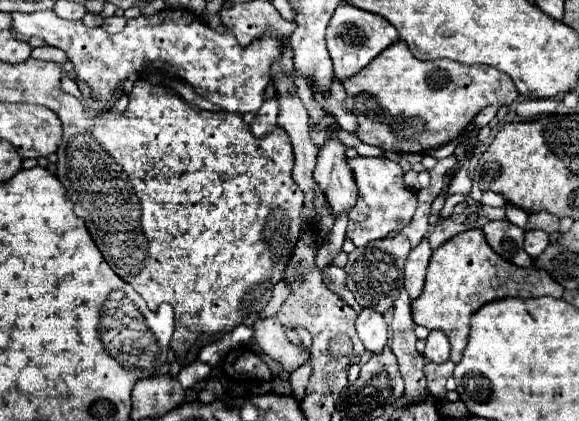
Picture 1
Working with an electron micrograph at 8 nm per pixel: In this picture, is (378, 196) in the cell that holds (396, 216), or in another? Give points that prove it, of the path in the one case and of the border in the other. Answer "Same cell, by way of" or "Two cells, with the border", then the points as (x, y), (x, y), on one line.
Same cell, by way of (390, 205)

